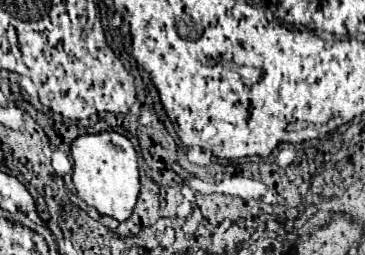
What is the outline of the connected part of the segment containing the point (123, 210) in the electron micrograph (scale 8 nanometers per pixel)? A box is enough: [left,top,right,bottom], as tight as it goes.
[72,131,140,221]

